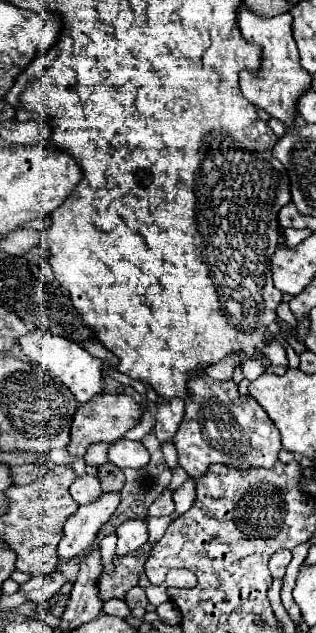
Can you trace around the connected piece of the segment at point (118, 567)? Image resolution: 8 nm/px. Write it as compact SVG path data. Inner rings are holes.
M147 542L135 552L129 553L123 558L115 555L113 574L101 574L99 578L99 596L103 600L109 598L123 598L127 590L138 585L139 572L144 570L145 562L151 554L152 546Z

